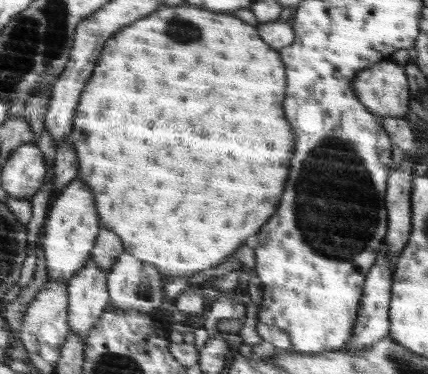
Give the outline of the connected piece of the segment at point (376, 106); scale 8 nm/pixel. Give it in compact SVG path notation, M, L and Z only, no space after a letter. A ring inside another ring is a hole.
M386 58L358 75L354 81L357 97L369 112L380 117L402 119L407 113L409 87L401 65Z

